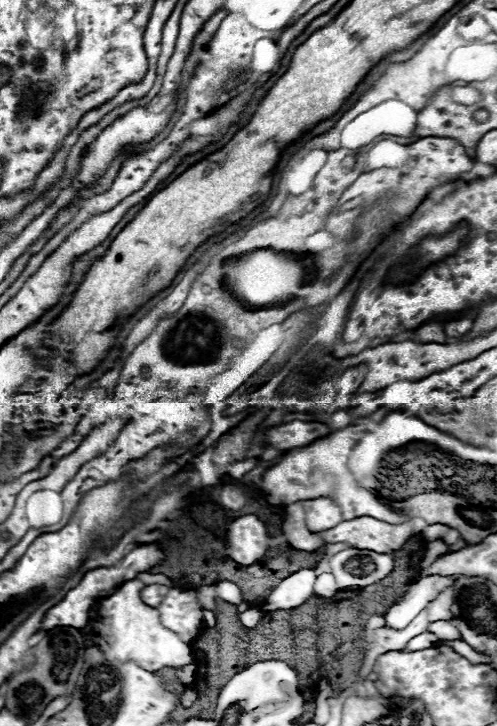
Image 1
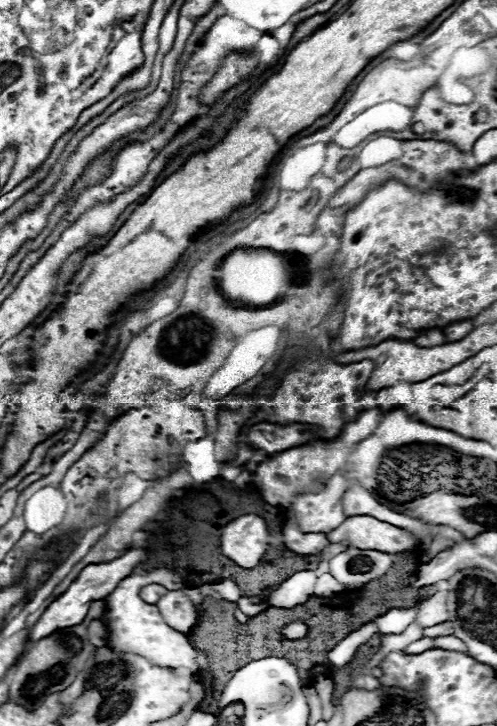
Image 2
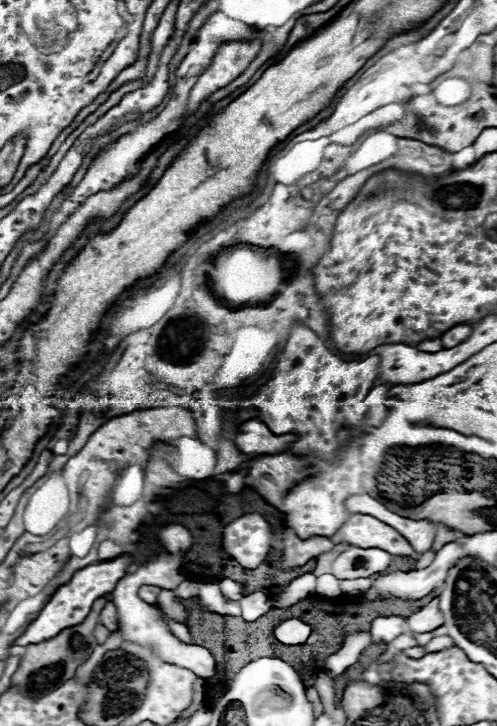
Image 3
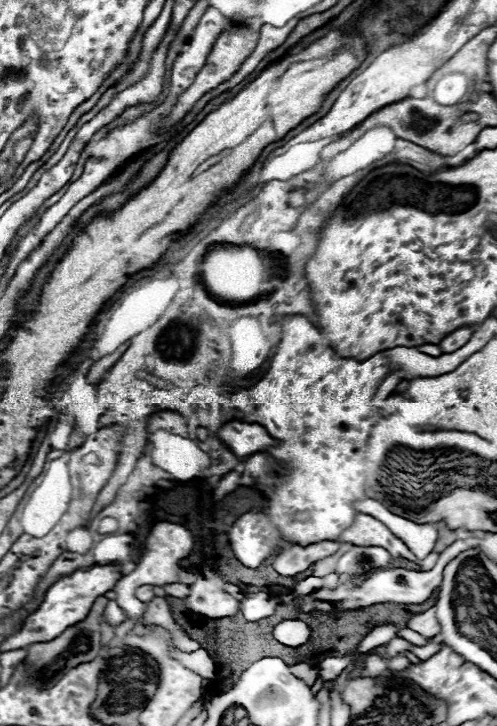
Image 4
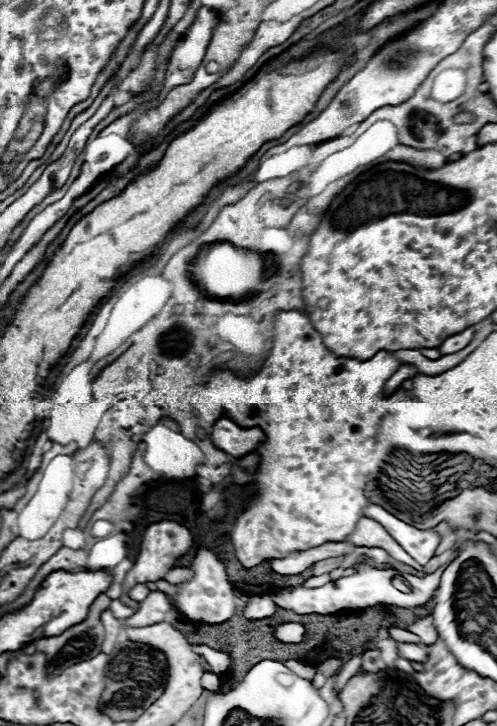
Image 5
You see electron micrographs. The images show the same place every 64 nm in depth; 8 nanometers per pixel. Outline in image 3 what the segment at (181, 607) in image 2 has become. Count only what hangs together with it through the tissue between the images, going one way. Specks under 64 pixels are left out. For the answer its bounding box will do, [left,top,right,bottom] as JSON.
[158,590,186,622]

